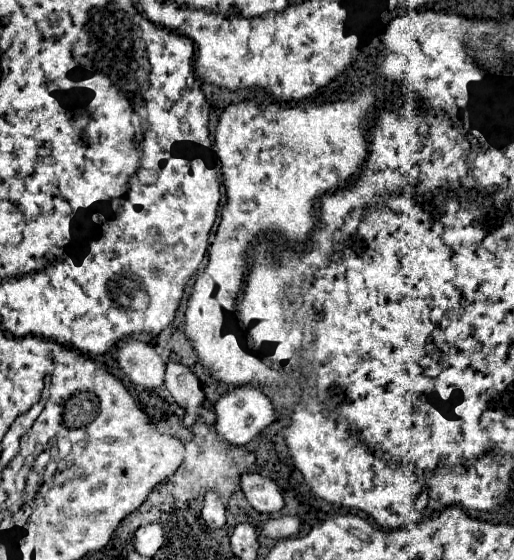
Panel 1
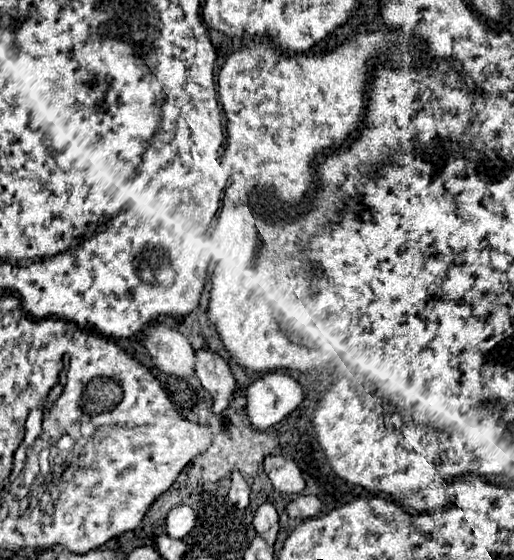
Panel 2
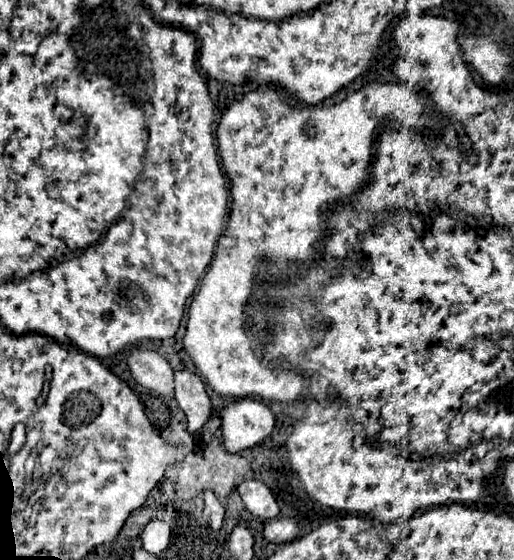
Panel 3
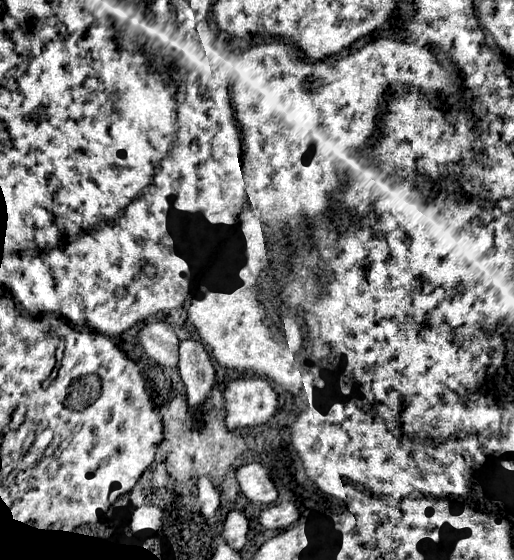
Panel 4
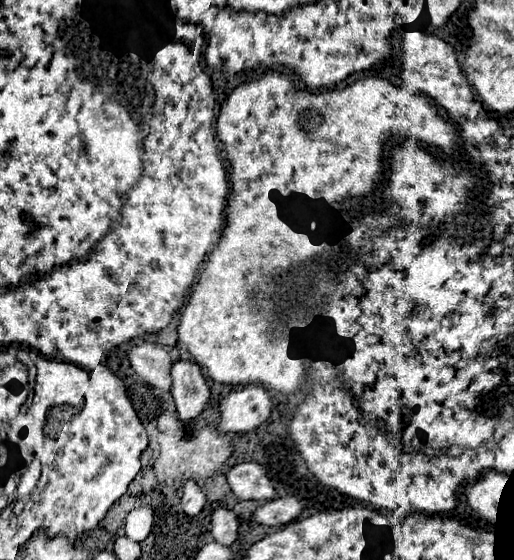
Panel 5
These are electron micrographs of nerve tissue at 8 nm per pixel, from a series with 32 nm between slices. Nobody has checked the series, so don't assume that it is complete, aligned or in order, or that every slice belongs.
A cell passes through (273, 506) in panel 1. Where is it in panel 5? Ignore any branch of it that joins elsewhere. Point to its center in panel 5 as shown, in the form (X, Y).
(248, 478)

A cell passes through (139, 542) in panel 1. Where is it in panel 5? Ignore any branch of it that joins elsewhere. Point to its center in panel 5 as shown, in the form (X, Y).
(139, 525)

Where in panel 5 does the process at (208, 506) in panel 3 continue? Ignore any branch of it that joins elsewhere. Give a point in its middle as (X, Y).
(193, 502)

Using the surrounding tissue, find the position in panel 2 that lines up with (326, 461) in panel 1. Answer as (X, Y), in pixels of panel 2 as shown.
(348, 442)

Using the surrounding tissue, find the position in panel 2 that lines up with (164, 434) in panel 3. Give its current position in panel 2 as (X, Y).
(189, 419)

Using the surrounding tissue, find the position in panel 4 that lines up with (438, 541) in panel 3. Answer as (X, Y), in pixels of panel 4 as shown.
(428, 529)

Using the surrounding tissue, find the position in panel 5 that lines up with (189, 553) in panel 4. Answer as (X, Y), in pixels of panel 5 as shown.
(175, 553)

